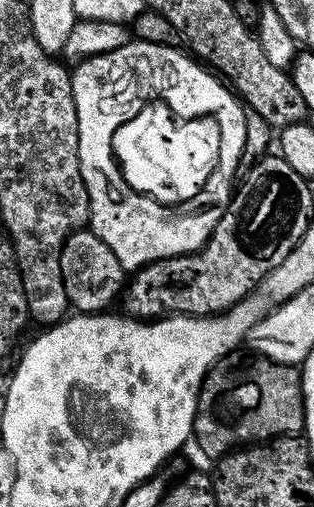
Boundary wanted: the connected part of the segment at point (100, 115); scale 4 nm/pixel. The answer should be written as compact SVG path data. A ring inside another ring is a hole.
M131 39L114 51L97 52L84 59L71 72L78 121L77 139L84 149L95 137L100 145L109 143L112 135L115 136L124 123L124 111L119 105L126 105L131 99L140 101L159 95L161 100L168 102L173 114L179 113L179 118L205 116L209 112L210 102L214 100L214 85L221 81L187 52L145 39Z

